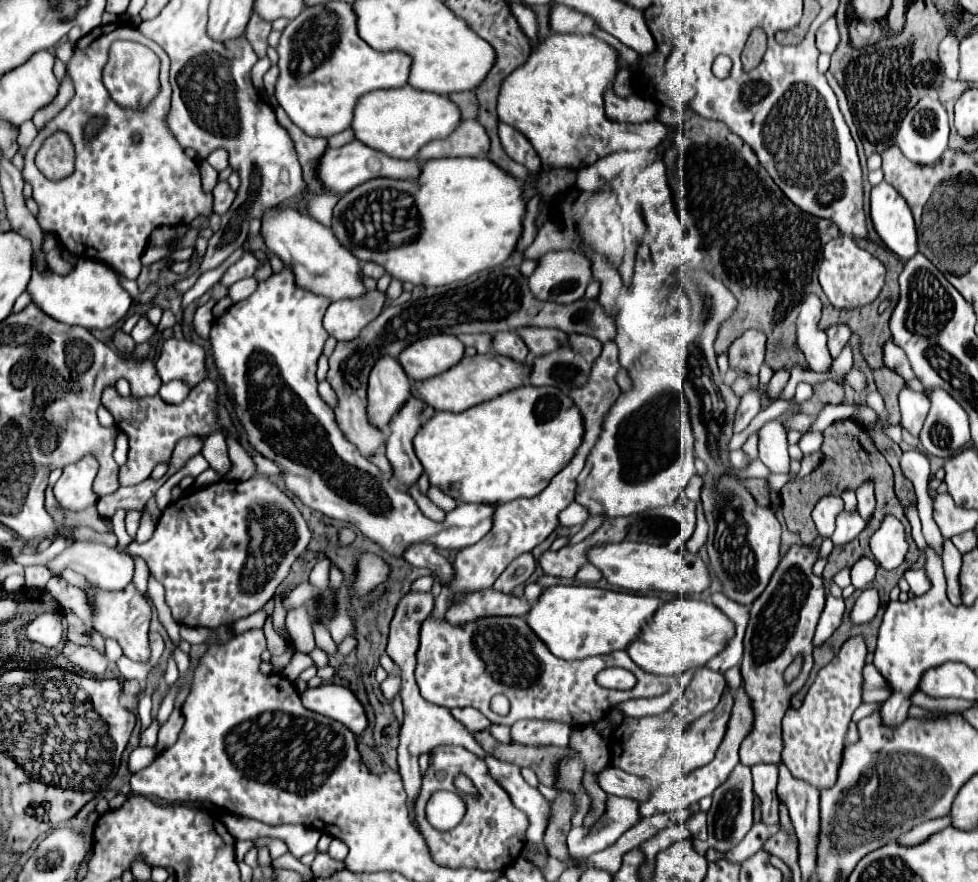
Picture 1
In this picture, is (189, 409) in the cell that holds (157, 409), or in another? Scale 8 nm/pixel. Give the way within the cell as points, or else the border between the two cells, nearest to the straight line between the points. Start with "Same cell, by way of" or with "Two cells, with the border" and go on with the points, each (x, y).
Same cell, by way of (173, 411)

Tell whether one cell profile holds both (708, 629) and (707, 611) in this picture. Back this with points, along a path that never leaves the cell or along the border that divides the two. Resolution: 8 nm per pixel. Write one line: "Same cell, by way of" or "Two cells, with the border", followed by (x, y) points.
Same cell, by way of (709, 620)

